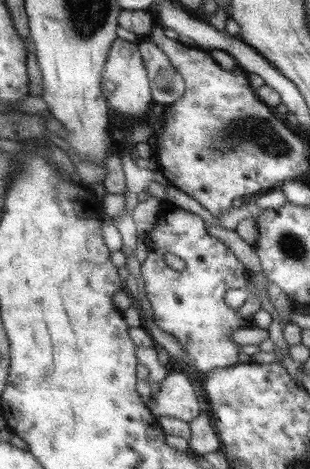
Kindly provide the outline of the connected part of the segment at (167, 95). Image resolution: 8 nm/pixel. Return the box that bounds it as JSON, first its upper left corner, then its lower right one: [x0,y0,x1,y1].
[137,40,185,107]

